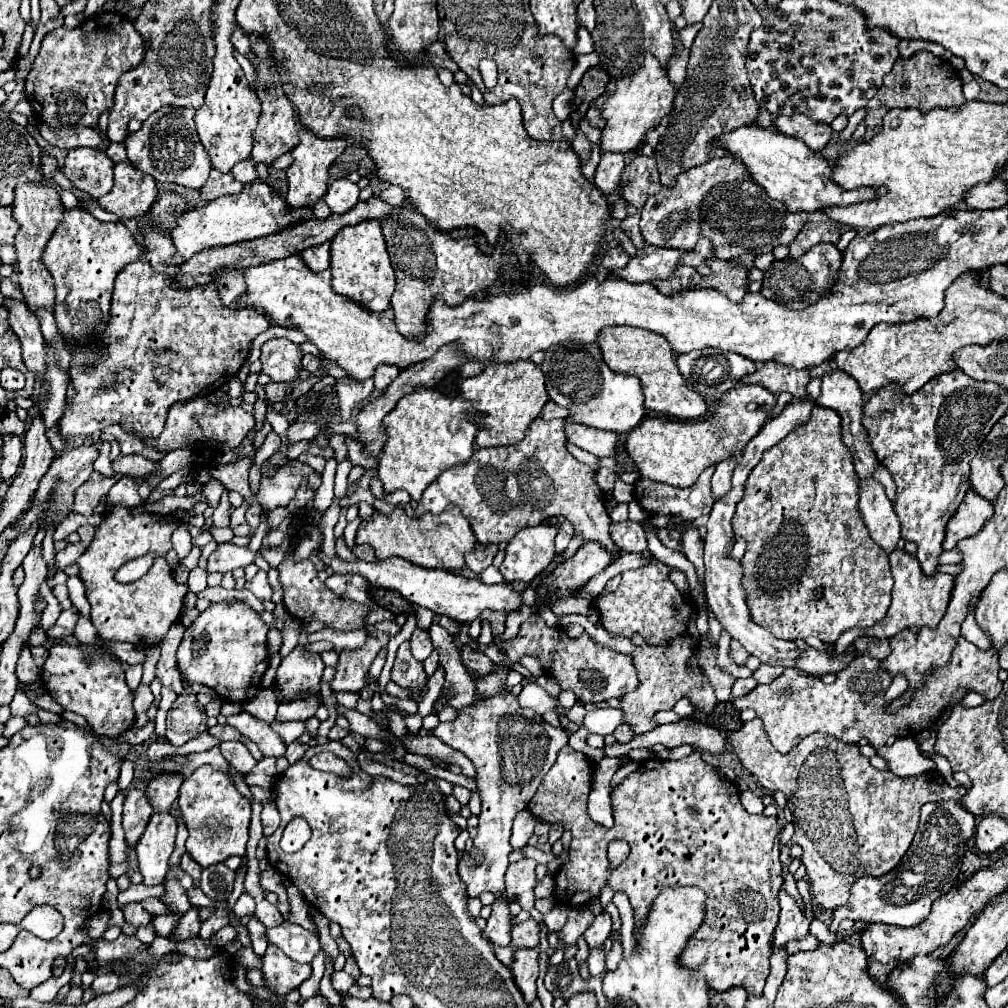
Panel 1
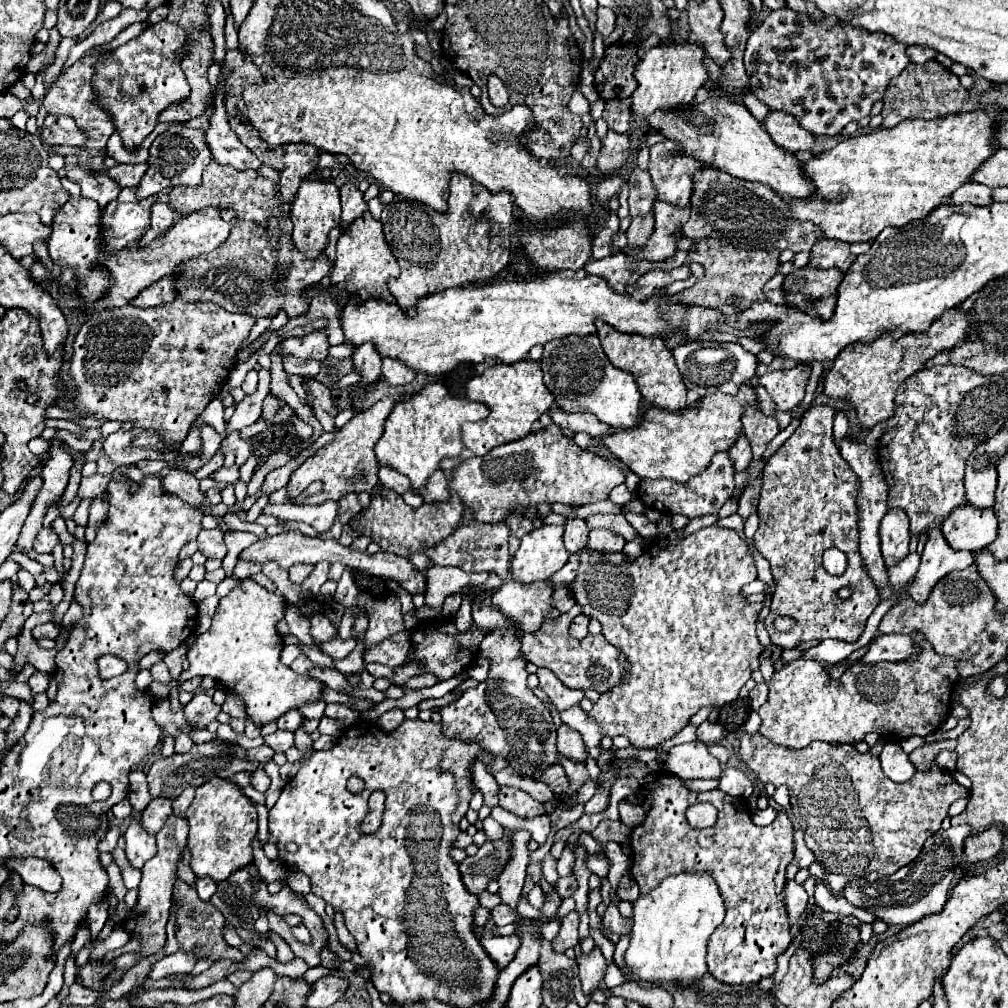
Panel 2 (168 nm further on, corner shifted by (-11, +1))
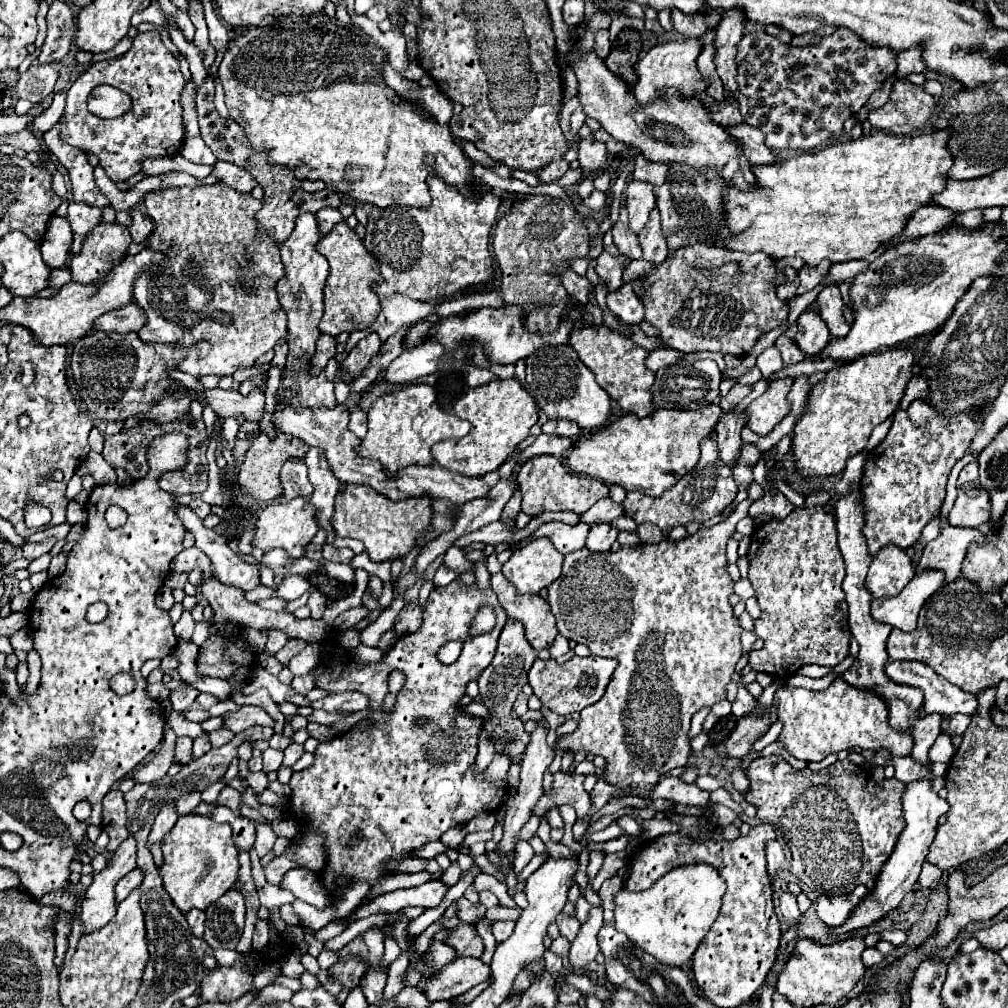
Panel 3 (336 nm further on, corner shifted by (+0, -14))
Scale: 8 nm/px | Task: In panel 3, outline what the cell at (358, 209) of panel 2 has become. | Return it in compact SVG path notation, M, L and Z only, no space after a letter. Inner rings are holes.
M324 207L324 209L320 209L320 211L316 213L316 219L318 219L318 227L320 227L320 233L322 233L322 235L326 235L328 231L332 231L332 227L334 227L336 223L342 223L342 221L344 221L342 215L340 215L340 211L334 209L334 207Z

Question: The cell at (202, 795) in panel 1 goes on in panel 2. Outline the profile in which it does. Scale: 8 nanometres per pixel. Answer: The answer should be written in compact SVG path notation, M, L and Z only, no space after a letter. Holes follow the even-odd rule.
M209 780L195 790L195 798L187 810L189 838L187 852L191 854L191 868L197 878L213 878L223 882L231 872L253 862L251 840L257 834L257 810L253 802L229 780Z

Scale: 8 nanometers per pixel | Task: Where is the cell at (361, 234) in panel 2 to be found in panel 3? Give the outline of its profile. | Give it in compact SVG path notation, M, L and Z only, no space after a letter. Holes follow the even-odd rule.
M338 223L328 235L324 235L324 239L318 243L318 251L330 263L330 275L324 287L324 315L318 325L320 331L336 337L342 331L350 333L354 329L370 327L382 309L378 295L372 291L376 283L384 281L376 259L366 251L362 239L346 223Z

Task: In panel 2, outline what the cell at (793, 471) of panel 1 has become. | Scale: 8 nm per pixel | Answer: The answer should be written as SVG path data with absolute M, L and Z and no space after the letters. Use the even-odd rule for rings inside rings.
M811 406L793 436L771 456L763 470L763 488L757 504L759 528L753 536L757 550L771 564L771 572L775 578L775 594L771 598L769 616L765 620L765 628L771 636L771 642L779 648L797 648L801 642L811 640L843 640L857 642L863 634L865 622L871 612L879 604L879 596L875 596L875 584L867 580L863 568L859 568L859 534L857 534L857 508L855 508L855 474L849 464L841 458L839 448L833 440L833 416L835 410L829 406ZM827 548L839 548L847 554L849 566L843 576L831 576L823 568L823 552ZM843 586L853 588L853 596L849 600L841 600L837 590ZM777 616L789 616L795 620L795 626L789 632L777 632L773 628L773 620Z

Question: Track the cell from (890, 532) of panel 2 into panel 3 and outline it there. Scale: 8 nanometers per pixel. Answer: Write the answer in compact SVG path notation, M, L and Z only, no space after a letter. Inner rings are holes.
M882 547L870 565L866 587L874 597L890 597L900 593L914 577L910 557L898 547Z

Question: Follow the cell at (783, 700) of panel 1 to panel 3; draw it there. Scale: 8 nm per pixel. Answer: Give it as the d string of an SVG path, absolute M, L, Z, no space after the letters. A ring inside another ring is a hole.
M836 677L826 691L808 691L784 685L774 695L778 699L778 721L784 729L778 743L796 759L822 761L824 757L850 749L888 749L892 755L908 755L914 739L908 731L894 731L888 723L888 703L868 689L858 689Z

